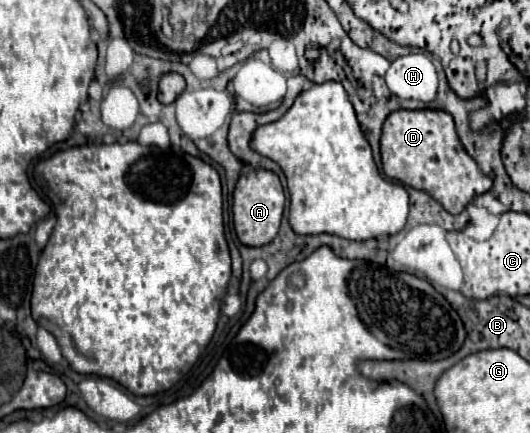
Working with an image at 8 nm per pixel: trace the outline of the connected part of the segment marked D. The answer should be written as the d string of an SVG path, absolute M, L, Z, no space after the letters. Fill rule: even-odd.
M396 110L382 128L382 168L384 174L406 186L426 190L450 214L460 214L474 196L490 190L490 178L478 168L458 140L454 120L444 110Z

